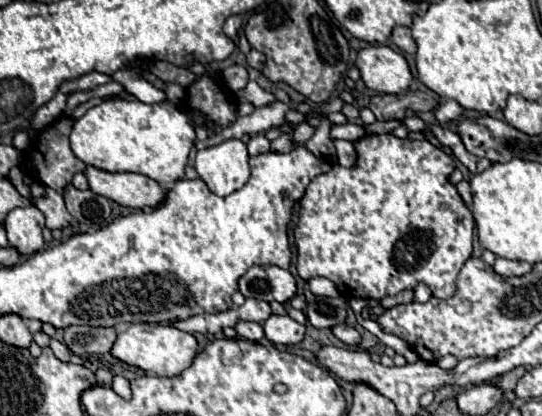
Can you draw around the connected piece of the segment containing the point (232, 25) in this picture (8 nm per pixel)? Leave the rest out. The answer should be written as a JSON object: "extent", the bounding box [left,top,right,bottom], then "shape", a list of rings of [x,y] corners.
{"extent":[223,16,241,40],"shape":[[[229,16],[229,18],[225,20],[225,24],[223,24],[223,32],[225,32],[229,38],[235,40],[239,26],[241,26],[241,16]]]}

